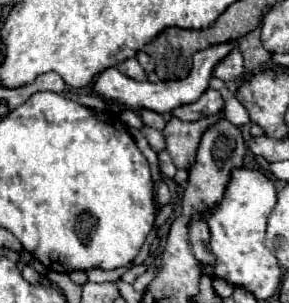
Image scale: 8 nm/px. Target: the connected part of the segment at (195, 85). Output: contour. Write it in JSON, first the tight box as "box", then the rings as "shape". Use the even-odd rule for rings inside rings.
{"box":[93,43,235,113],"shape":[[[223,43],[219,47],[209,47],[205,51],[195,53],[191,73],[185,79],[177,79],[177,81],[157,81],[157,83],[135,81],[135,79],[119,73],[115,67],[109,67],[95,77],[93,91],[97,95],[101,95],[103,99],[113,99],[113,101],[123,103],[133,111],[139,111],[139,109],[151,109],[151,111],[159,111],[159,113],[173,111],[179,105],[193,103],[195,99],[199,99],[199,95],[209,87],[209,77],[215,69],[215,63],[219,63],[219,59],[223,59],[223,55],[227,55],[227,51],[231,51],[231,47],[235,47],[235,43]]]}

